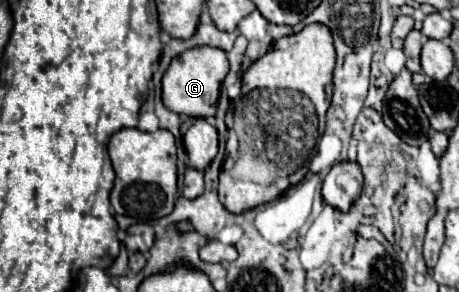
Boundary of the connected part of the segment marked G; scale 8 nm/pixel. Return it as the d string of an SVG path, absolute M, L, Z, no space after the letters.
M198 46L176 56L162 76L162 100L166 108L184 116L204 116L216 114L216 102L220 96L220 84L228 74L228 58L224 50L212 46Z

